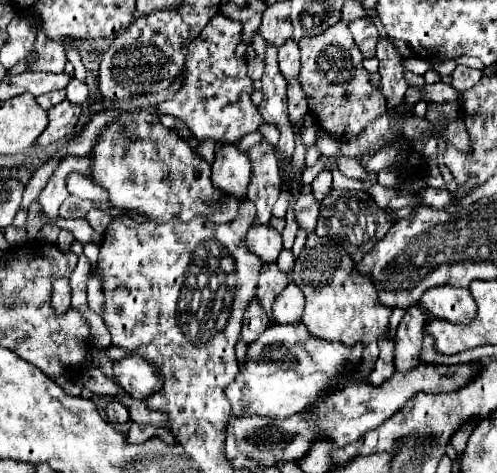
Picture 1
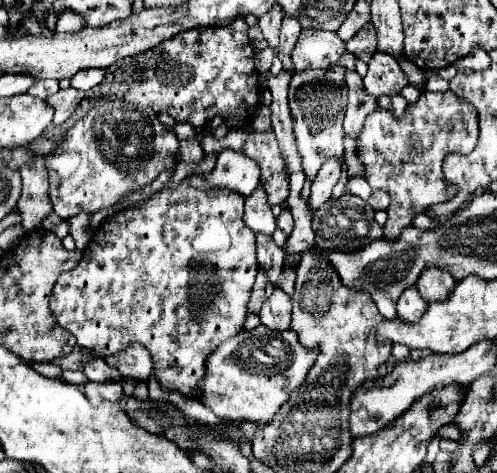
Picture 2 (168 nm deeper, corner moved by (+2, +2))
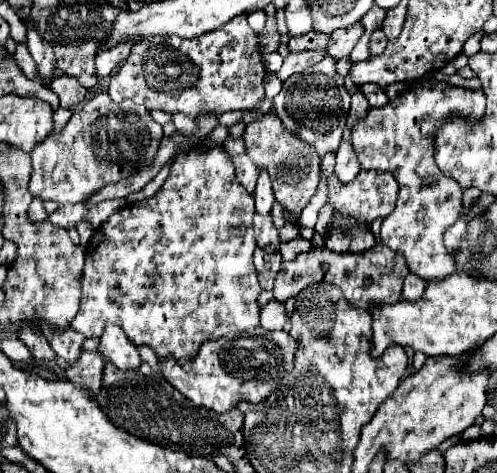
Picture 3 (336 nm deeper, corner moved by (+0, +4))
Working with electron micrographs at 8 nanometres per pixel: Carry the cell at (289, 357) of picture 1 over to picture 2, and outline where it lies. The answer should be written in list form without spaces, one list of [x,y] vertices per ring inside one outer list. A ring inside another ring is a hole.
[[[264,325],[244,329],[236,337],[224,341],[220,349],[212,351],[206,359],[206,373],[198,385],[198,399],[224,419],[252,419],[268,423],[274,413],[288,401],[290,393],[306,381],[308,369],[316,351],[304,349],[292,329],[270,331]]]

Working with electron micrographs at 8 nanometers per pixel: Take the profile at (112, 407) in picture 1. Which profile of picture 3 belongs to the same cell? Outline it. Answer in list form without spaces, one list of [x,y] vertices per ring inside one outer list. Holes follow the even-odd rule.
[[[84,351],[78,363],[66,369],[66,379],[80,387],[88,387],[92,393],[98,395],[98,391],[102,389],[102,367],[104,367],[102,355]]]

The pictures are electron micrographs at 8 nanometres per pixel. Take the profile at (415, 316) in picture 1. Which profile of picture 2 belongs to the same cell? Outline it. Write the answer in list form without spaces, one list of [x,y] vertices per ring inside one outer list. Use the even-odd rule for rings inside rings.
[[[408,287],[398,299],[398,317],[408,323],[416,323],[426,309],[426,301],[420,297],[416,287]]]

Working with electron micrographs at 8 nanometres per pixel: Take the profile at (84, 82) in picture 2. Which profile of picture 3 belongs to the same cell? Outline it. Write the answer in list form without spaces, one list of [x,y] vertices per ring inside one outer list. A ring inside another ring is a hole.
[[[122,43],[118,47],[112,47],[112,49],[106,49],[106,51],[100,51],[98,57],[96,57],[96,71],[98,71],[98,79],[102,77],[108,77],[130,53],[130,43]]]

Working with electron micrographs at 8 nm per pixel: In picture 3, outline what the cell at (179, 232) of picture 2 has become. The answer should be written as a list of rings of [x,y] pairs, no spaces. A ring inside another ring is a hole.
[[[214,147],[208,153],[198,153],[198,151],[188,151],[176,155],[172,161],[172,169],[160,191],[144,201],[130,203],[122,209],[118,209],[114,215],[108,217],[106,223],[102,223],[88,247],[86,247],[86,263],[82,269],[80,277],[80,289],[82,289],[82,299],[80,299],[80,309],[70,323],[70,327],[86,337],[102,337],[102,331],[106,323],[114,323],[124,329],[124,333],[130,337],[130,341],[136,347],[150,347],[160,359],[178,359],[178,363],[186,363],[194,359],[198,353],[198,347],[202,347],[204,341],[208,339],[220,339],[226,337],[230,331],[250,331],[260,325],[260,309],[258,309],[258,295],[260,295],[260,283],[258,283],[258,271],[252,263],[252,253],[256,249],[254,243],[254,233],[252,233],[252,217],[254,217],[254,197],[246,193],[246,189],[236,181],[234,177],[234,165],[230,155],[222,147]]]

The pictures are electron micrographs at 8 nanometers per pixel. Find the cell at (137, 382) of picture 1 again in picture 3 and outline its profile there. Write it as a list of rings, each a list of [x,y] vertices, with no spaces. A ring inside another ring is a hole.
[[[106,325],[104,335],[100,337],[100,351],[104,359],[110,359],[122,371],[138,369],[142,365],[136,345],[130,343],[128,335],[116,325]]]

